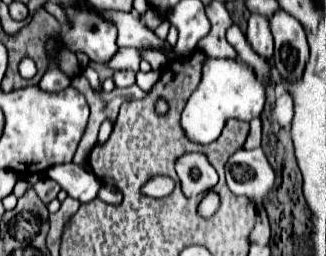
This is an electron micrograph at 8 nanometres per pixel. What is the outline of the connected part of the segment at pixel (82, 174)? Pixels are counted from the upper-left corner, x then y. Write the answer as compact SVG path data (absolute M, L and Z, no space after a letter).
M76 163L54 165L46 171L46 175L54 179L70 197L78 199L80 203L92 201L98 195L98 189L102 187L102 181L98 181L92 173L84 171Z

